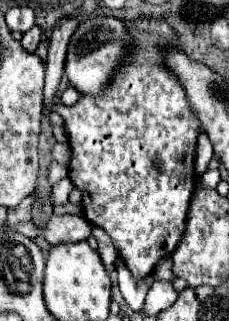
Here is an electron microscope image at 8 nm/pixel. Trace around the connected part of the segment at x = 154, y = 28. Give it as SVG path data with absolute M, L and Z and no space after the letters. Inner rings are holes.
M142 19L132 23L126 21L126 25L132 29L136 47L132 53L128 53L122 71L116 75L108 91L104 91L102 95L82 95L80 101L72 107L56 103L54 111L60 113L66 121L66 133L72 147L68 177L84 193L84 217L90 223L102 227L112 237L120 257L132 271L134 279L144 279L160 259L172 255L178 241L182 239L188 205L196 185L194 159L200 123L188 107L184 89L162 65L160 51L174 39L172 29L164 21L156 19ZM142 129L152 129L152 137L146 135ZM99 189L108 195L92 195L93 192L100 191Z

